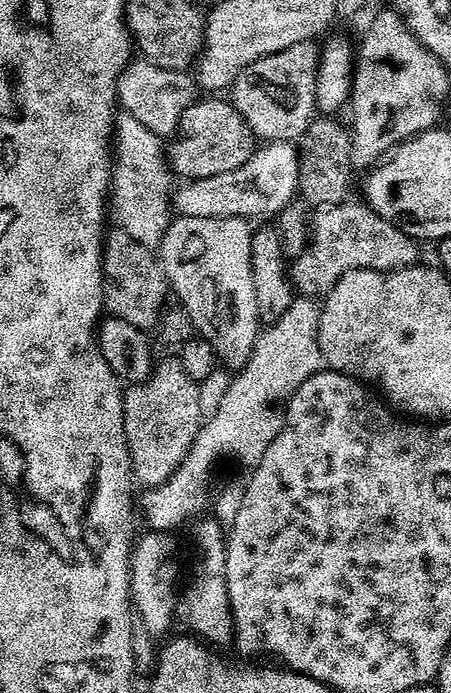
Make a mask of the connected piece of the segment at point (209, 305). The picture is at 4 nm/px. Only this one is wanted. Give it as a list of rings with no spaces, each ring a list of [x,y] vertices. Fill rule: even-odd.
[[[177,215],[158,245],[158,259],[164,268],[171,291],[187,313],[198,336],[210,342],[217,361],[225,369],[239,370],[246,366],[250,354],[256,349],[256,338],[262,325],[258,302],[254,298],[252,273],[252,234],[249,221],[242,216],[188,217]]]

